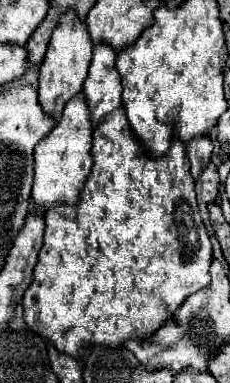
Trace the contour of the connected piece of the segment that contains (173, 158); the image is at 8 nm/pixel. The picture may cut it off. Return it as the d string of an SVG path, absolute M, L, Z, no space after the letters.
M118 108L110 114L106 114L94 128L94 146L92 146L92 170L86 178L84 188L80 190L78 204L54 204L46 212L46 234L44 234L44 246L38 254L38 264L34 268L34 280L28 286L24 294L24 320L28 326L32 326L40 336L46 336L60 352L68 352L70 356L82 356L88 354L90 344L106 344L106 346L122 346L128 338L148 338L154 330L158 330L160 324L164 324L176 308L194 292L202 290L210 282L210 264L212 264L212 244L206 232L206 226L202 222L198 204L196 204L196 192L194 192L194 178L190 176L190 164L186 154L186 144L178 138L172 138L170 150L164 154L164 158L150 158L150 152L140 144L140 140L132 134L128 118L124 108Z

